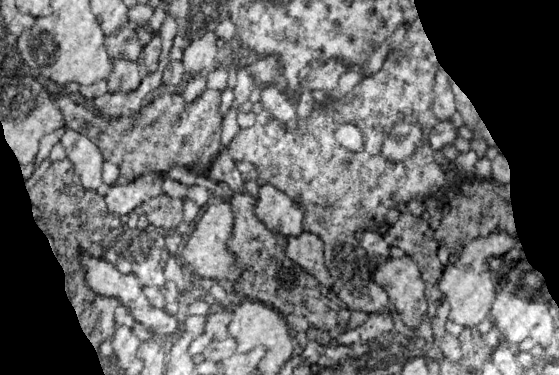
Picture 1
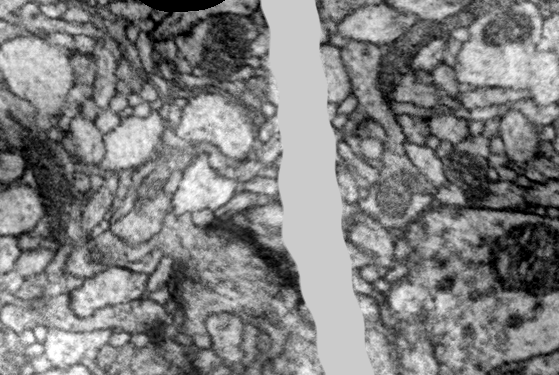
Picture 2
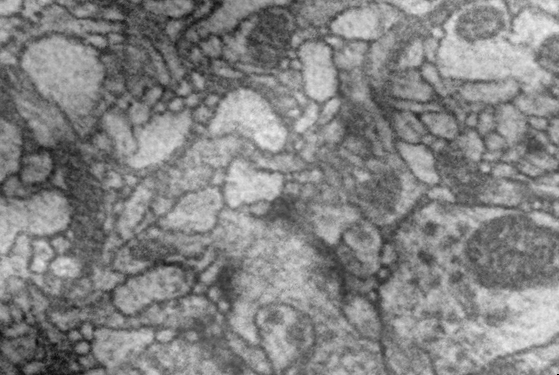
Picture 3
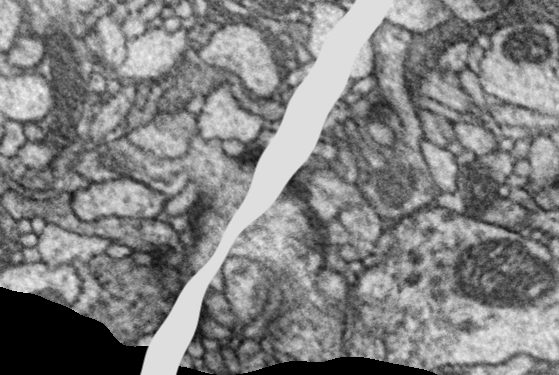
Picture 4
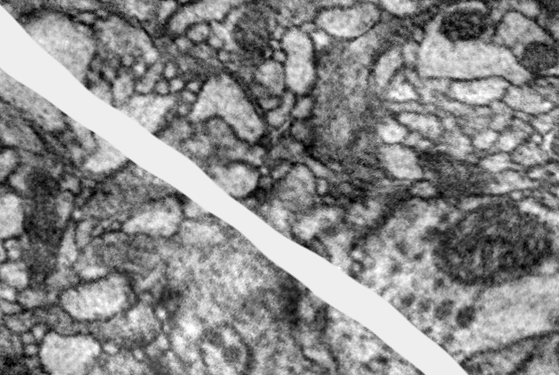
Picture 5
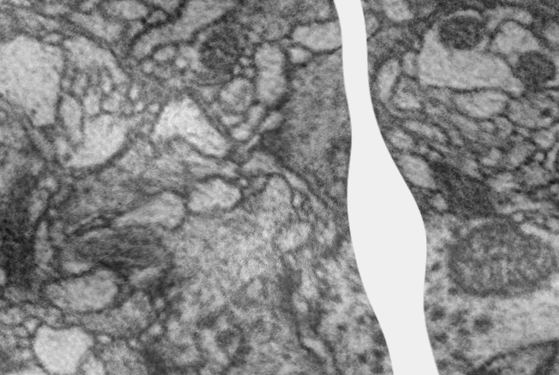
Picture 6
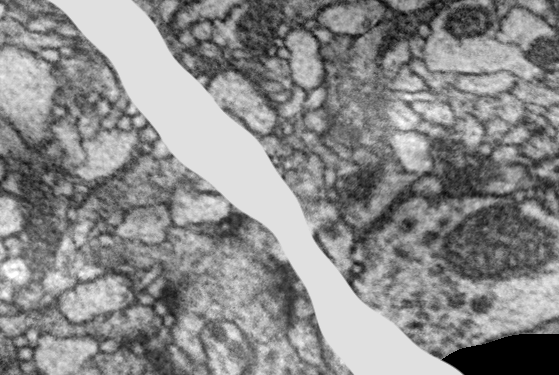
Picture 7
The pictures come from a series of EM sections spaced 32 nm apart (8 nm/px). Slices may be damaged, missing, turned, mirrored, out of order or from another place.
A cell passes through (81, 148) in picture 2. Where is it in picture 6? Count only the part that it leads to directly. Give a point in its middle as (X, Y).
(71, 111)

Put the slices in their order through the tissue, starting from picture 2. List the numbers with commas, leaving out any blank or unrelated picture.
2, 4, 3, 7, 5, 6, 1

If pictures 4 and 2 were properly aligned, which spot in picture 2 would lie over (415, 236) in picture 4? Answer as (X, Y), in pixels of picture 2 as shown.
(430, 240)

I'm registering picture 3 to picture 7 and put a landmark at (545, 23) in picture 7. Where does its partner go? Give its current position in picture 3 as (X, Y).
(556, 21)

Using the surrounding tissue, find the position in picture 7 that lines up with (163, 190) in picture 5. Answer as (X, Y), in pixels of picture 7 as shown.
(152, 199)

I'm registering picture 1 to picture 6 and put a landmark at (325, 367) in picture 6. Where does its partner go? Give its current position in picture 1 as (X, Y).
(395, 42)

